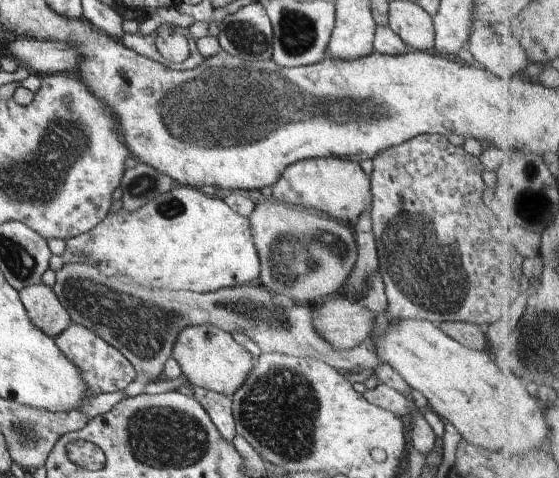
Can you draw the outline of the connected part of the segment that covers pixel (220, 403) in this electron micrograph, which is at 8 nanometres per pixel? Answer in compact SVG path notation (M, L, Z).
M191 386L194 398L209 414L211 421L219 433L230 442L235 437L236 425L232 414L232 399L224 393L203 389L201 386Z

